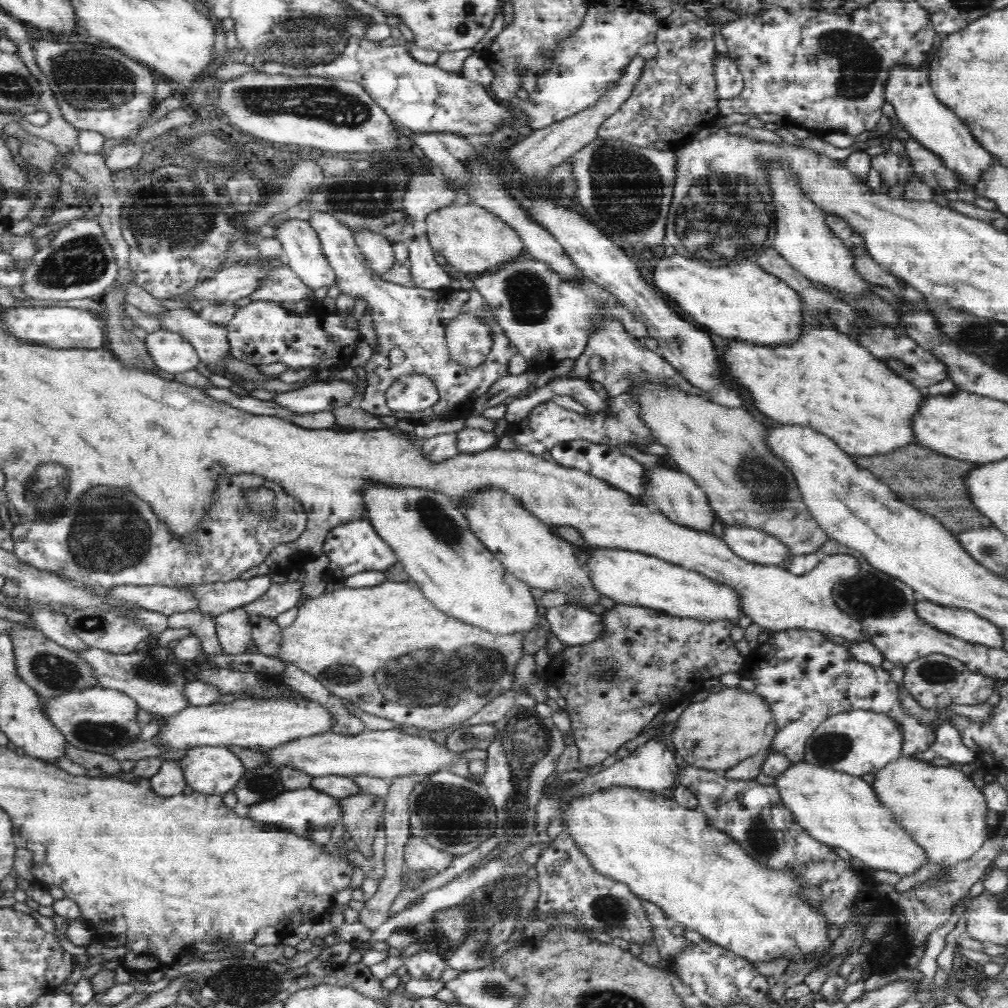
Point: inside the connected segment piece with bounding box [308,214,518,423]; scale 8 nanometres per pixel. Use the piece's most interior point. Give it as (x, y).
(409, 322)

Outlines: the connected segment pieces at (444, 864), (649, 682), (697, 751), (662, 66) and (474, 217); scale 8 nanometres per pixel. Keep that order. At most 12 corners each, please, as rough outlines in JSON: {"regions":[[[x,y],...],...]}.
{"regions":[[[409,834],[405,866],[442,871],[454,855],[440,852],[425,838]],[[617,603],[550,657],[590,770],[744,664],[735,623]],[[723,686],[690,703],[671,741],[688,767],[724,770],[778,734],[766,697]],[[673,9],[597,136],[674,151],[719,109],[714,26]],[[474,203],[427,218],[433,251],[470,278],[527,256],[522,236]]]}

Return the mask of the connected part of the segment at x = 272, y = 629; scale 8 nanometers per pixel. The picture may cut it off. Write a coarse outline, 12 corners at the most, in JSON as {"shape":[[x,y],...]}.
{"shape":[[251,614],[251,640],[259,653],[276,657],[280,627],[271,617]]}

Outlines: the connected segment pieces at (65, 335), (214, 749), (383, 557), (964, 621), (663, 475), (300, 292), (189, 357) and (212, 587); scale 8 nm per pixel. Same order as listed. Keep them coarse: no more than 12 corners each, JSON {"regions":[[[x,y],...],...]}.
{"regions":[[[64,306],[10,308],[16,337],[50,347],[102,349],[104,317]],[[228,745],[190,747],[180,760],[194,791],[224,794],[246,774]],[[366,519],[340,524],[326,537],[332,580],[399,563]],[[919,600],[918,614],[942,632],[995,649],[1002,629],[966,609]],[[684,471],[649,472],[653,508],[680,526],[712,533],[717,514]],[[288,267],[248,301],[275,303],[314,299],[314,289]],[[164,326],[145,342],[156,364],[176,375],[201,358],[180,333]],[[266,575],[196,585],[199,610],[217,616],[262,598]]]}

